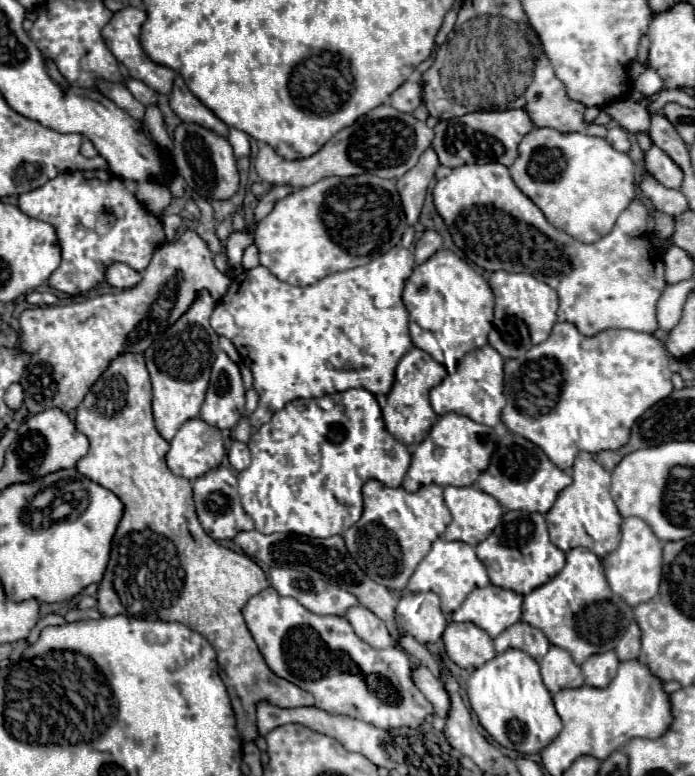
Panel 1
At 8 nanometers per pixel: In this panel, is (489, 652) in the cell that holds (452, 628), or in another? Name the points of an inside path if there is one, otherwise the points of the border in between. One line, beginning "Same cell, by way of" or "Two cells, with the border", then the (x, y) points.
Same cell, by way of (468, 640)

